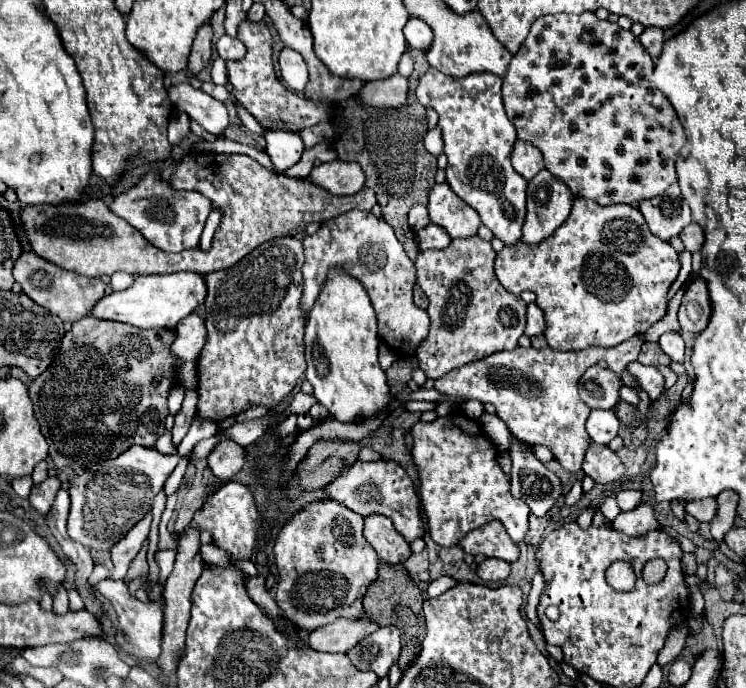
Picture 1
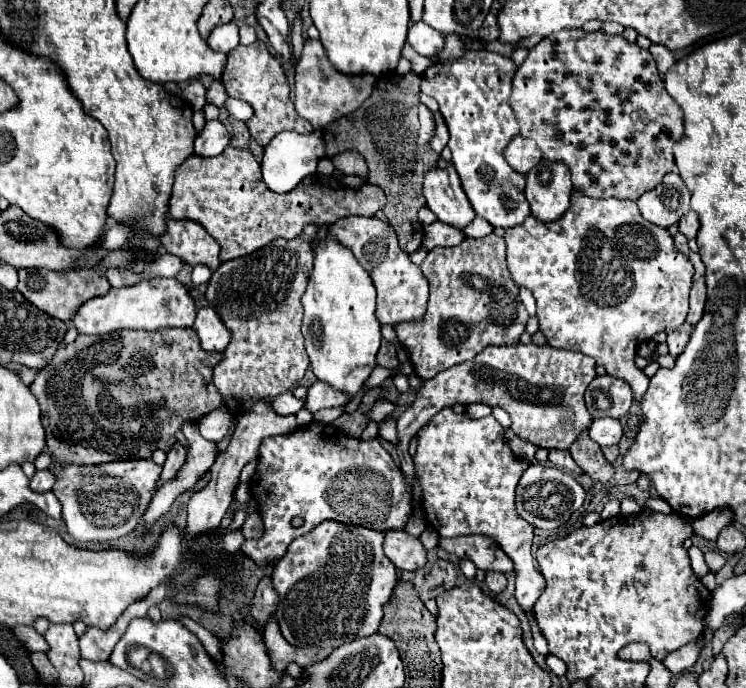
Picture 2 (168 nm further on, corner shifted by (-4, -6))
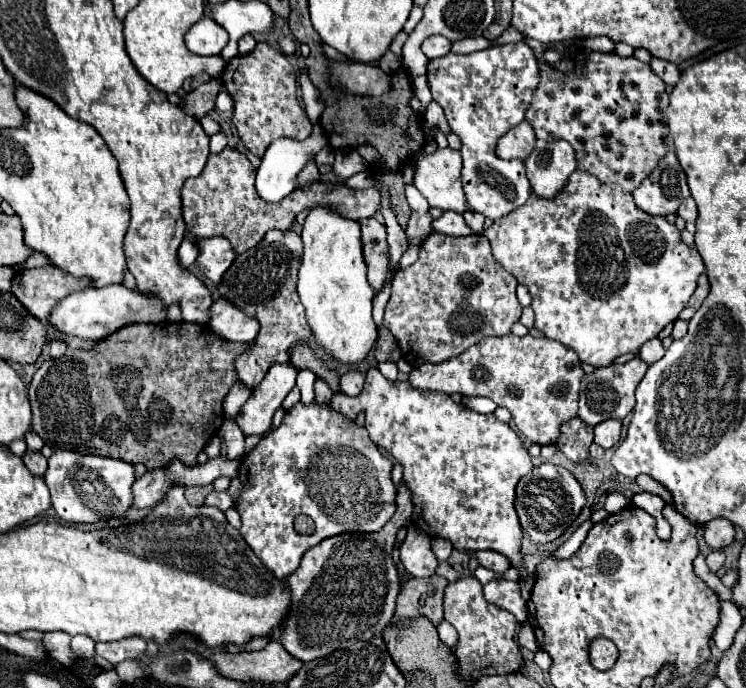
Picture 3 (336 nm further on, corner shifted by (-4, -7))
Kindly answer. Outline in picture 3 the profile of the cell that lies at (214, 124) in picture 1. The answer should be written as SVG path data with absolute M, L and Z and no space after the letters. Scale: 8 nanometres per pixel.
M217 132L217 134L209 136L209 150L211 150L211 154L219 154L225 146L227 146L227 136L223 132Z

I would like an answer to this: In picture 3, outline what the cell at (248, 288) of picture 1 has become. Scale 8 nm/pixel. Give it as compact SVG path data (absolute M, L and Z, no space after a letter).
M269 230L265 238L251 250L239 254L219 282L219 294L235 304L249 318L257 318L259 334L243 354L235 360L235 372L241 384L255 388L273 364L289 364L289 350L305 342L311 330L305 320L305 308L297 294L297 270L301 266L301 236L293 230Z

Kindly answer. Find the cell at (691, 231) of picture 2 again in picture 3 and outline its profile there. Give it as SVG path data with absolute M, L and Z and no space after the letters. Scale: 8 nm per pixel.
M689 196L681 206L679 206L679 212L677 212L685 222L697 222L697 206L695 206L695 200Z

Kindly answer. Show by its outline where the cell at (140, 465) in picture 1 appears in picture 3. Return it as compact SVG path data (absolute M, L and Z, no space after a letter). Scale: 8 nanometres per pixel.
M55 450L49 458L49 470L45 474L45 482L51 492L51 502L57 516L69 524L93 524L105 518L123 516L133 504L133 482L137 480L135 468L129 462L121 462L115 458L101 458L101 456L83 456L71 450Z

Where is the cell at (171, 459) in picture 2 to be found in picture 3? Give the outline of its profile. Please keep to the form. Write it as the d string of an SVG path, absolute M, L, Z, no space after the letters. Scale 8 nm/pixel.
M221 456L201 466L181 466L181 462L169 462L169 466L151 470L145 476L137 478L137 482L133 484L133 506L155 506L173 486L205 486L219 476L235 478L239 474L239 466L239 462L229 462Z

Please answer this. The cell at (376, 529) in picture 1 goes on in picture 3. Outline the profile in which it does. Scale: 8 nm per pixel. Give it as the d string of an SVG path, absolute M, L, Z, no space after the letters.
M415 526L407 528L407 538L399 544L399 556L411 576L425 578L435 574L437 558L431 552L431 538Z

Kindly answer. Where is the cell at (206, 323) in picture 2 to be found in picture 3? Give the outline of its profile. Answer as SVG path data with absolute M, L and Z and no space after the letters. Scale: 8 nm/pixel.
M223 298L211 304L207 324L219 338L225 338L229 342L251 342L259 330L257 320L245 316Z

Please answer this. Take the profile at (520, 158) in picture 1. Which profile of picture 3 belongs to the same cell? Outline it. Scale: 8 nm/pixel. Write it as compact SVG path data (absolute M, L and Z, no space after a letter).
M521 122L513 130L509 130L499 142L497 142L497 156L503 160L525 160L529 156L529 150L535 146L535 132L527 122Z

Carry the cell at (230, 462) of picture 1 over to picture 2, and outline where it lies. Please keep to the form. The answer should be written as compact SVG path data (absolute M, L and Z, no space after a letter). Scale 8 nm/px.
M257 401L249 411L237 415L237 427L235 427L235 431L231 435L231 443L229 443L227 451L221 453L215 459L213 467L211 467L211 481L203 489L195 491L191 495L191 499L189 499L189 505L187 505L187 511L189 511L189 517L187 517L187 537L199 537L199 535L219 527L223 515L229 511L235 487L239 483L239 473L241 473L245 463L257 459L257 449L259 449L261 441L265 437L271 437L271 435L291 433L293 429L297 429L295 417L293 415L287 415L287 417L277 415L273 411L271 403L267 403L267 401Z

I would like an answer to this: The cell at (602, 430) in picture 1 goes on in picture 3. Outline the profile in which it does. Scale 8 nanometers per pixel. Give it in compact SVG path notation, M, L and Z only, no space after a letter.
M605 420L595 426L595 444L601 448L613 448L621 438L621 420Z

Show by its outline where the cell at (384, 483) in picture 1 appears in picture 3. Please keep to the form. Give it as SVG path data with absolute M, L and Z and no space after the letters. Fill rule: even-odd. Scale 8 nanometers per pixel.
M299 402L285 412L281 426L261 438L261 442L249 452L247 460L241 462L239 480L243 482L243 492L237 508L243 520L241 536L257 558L261 558L267 570L271 570L277 578L285 578L285 574L297 570L303 552L327 536L343 532L377 532L389 522L391 514L395 512L397 498L391 470L391 460L379 452L365 428L359 428L351 418L335 412L331 406L319 406L315 402L305 406ZM297 514L307 514L313 518L313 534L303 536L295 532L293 520Z

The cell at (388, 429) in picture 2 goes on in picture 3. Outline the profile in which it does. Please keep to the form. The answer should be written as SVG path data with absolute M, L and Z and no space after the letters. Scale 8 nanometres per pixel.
M377 368L367 372L363 392L347 400L343 394L331 398L331 406L353 420L359 412L365 412L365 428L377 446L383 446L403 464L403 480L413 492L413 524L429 534L431 538L445 538L459 552L465 550L495 550L509 558L511 566L517 568L521 582L527 590L533 590L535 574L525 568L521 554L521 524L513 506L517 482L533 470L531 456L527 454L517 432L495 418L495 414L477 414L461 404L455 404L451 396L439 392L415 390L409 382L389 382Z

